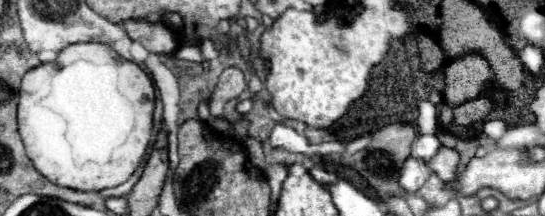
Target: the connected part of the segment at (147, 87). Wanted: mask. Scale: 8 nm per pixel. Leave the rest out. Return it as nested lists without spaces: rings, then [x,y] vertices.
[[[74,43],[64,47],[56,61],[40,64],[22,77],[18,101],[20,135],[40,175],[60,187],[102,191],[124,183],[140,165],[152,137],[154,101],[154,85],[136,63],[122,59],[104,43]]]

